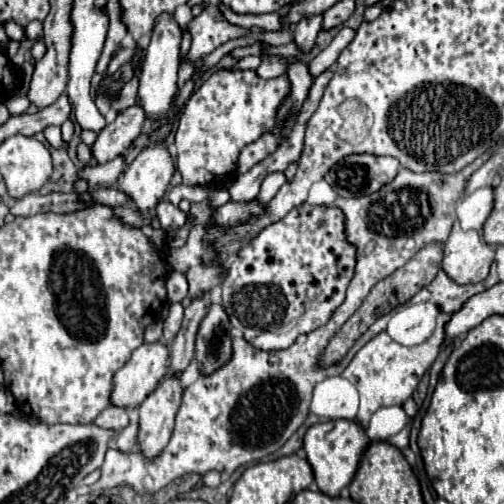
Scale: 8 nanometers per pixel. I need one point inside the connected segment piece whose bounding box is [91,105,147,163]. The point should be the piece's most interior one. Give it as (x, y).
(117, 136)

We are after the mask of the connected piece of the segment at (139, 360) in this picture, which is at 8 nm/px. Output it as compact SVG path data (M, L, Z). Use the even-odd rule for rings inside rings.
M163 341L143 343L131 359L115 373L111 403L121 407L137 407L161 383L167 373L169 347Z

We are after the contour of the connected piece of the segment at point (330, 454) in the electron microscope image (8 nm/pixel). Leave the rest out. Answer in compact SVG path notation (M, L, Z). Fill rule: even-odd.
M337 419L337 421L317 423L309 427L303 447L307 451L307 461L313 467L315 483L319 485L319 489L329 497L339 497L341 489L347 487L355 477L359 459L363 457L363 451L367 451L369 445L371 445L371 439L365 435L365 429L359 427L357 421Z

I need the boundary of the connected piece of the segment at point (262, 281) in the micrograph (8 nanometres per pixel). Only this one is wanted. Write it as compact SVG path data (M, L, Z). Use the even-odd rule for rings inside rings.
M303 203L293 207L281 221L267 225L255 239L239 249L229 265L229 275L223 281L223 307L231 325L241 329L245 339L263 351L287 349L299 335L311 333L325 325L333 311L343 303L349 281L355 273L355 247L347 243L343 211L337 207Z

